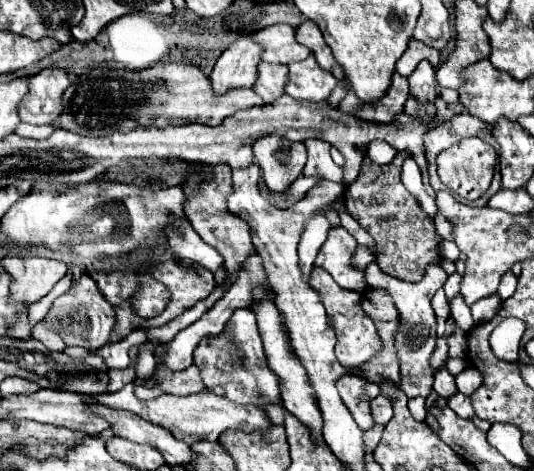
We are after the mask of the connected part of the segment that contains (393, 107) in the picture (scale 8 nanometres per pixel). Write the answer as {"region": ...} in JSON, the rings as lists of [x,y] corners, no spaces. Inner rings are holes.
{"region":[[[395,72],[389,90],[371,104],[359,100],[355,96],[353,88],[347,86],[347,94],[339,102],[339,110],[349,112],[349,114],[353,114],[361,120],[369,120],[369,122],[391,122],[395,118],[395,114],[399,114],[403,110],[407,96],[409,96],[409,82],[407,82],[407,78],[403,78],[401,74]]]}

